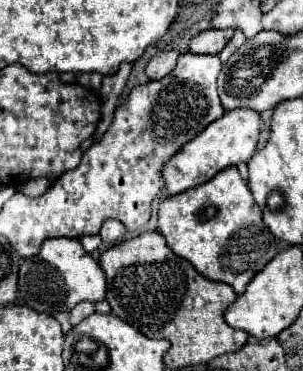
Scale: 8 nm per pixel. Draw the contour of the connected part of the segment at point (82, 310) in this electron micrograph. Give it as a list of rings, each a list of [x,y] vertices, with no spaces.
[[[79,302],[73,310],[71,310],[71,324],[81,322],[85,316],[95,312],[95,304],[93,302]]]

